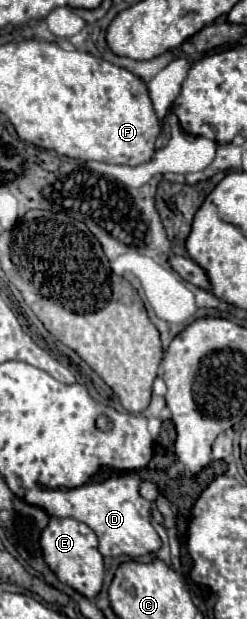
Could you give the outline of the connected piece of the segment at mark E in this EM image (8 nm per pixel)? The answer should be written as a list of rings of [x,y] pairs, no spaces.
[[[50,518],[48,526],[40,536],[40,546],[46,564],[60,582],[72,586],[86,598],[94,598],[100,592],[104,580],[104,560],[98,552],[96,534],[84,522],[78,522],[74,518]]]

